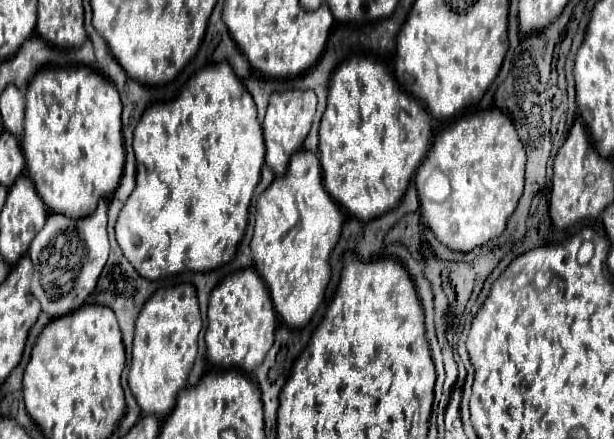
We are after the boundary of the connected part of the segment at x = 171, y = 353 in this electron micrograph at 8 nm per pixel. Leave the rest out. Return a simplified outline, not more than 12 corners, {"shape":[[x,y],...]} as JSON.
{"shape":[[192,284],[160,288],[136,322],[128,384],[174,410],[198,352]]}

